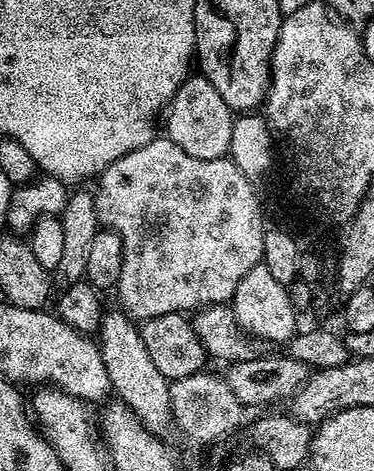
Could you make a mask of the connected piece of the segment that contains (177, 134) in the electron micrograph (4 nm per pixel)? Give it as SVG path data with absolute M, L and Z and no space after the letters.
M194 73L184 80L170 102L165 118L165 134L176 145L180 145L184 153L201 159L221 159L229 152L235 112L224 105L224 97L220 97L220 93L212 89L212 85L202 74Z

